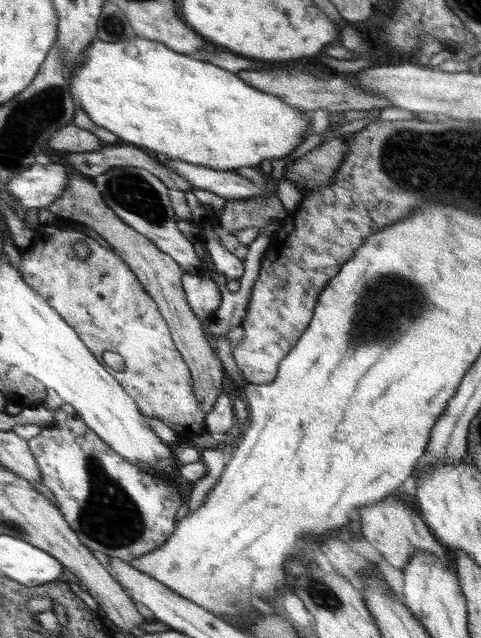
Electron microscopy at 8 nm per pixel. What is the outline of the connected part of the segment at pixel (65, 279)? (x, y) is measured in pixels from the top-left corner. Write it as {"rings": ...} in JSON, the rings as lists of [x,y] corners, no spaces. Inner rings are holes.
{"rings":[[[52,224],[40,225],[29,247],[21,252],[21,275],[26,284],[47,298],[47,303],[79,334],[97,361],[104,364],[102,354],[106,350],[122,356],[123,371],[110,367],[107,370],[135,400],[143,415],[158,418],[177,433],[199,435],[207,431],[189,368],[175,347],[170,329],[155,301],[124,261],[71,225],[61,229]],[[78,242],[87,243],[89,255],[72,255]]]}

